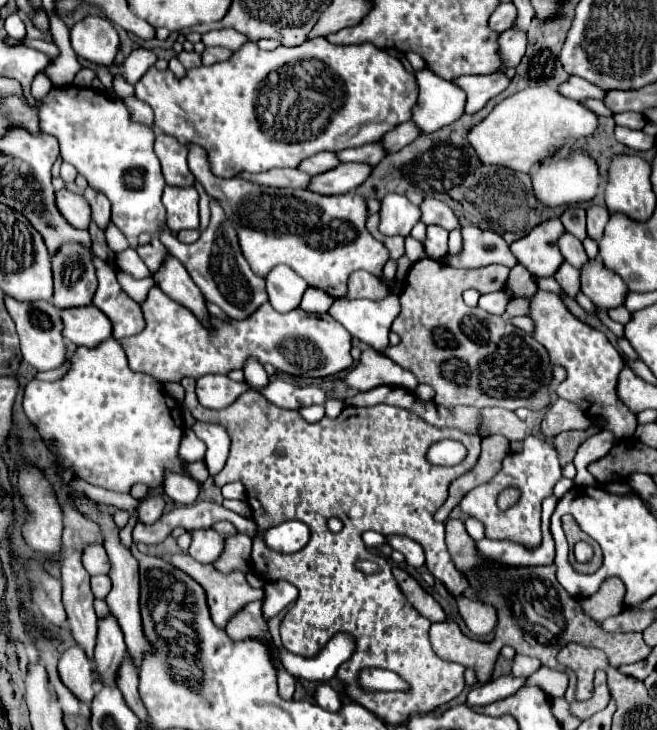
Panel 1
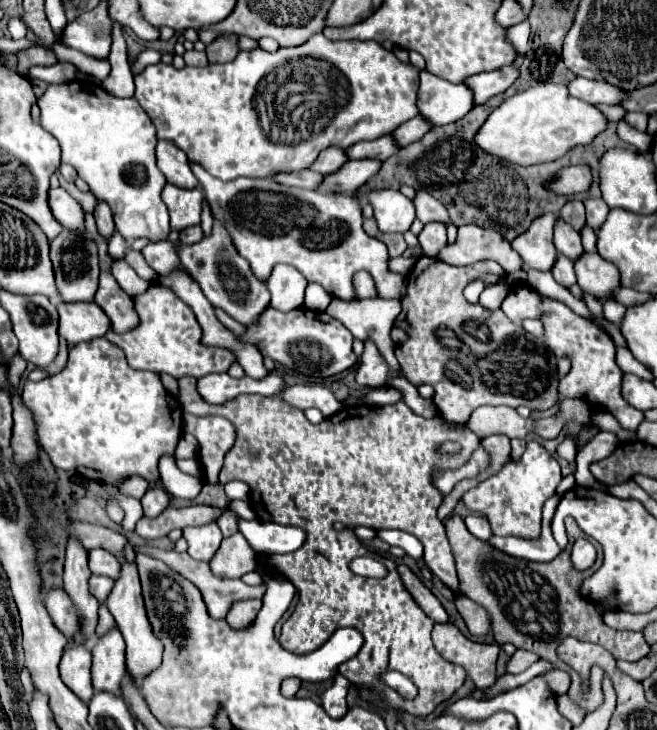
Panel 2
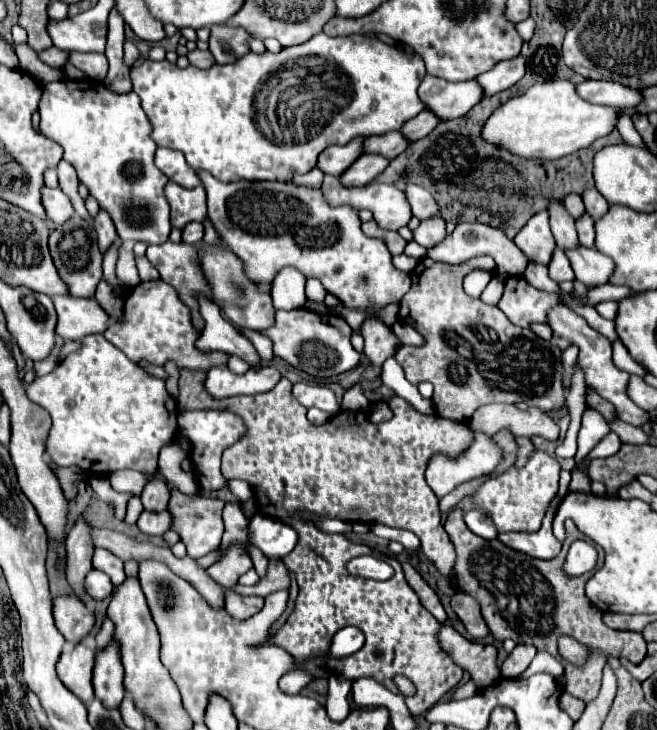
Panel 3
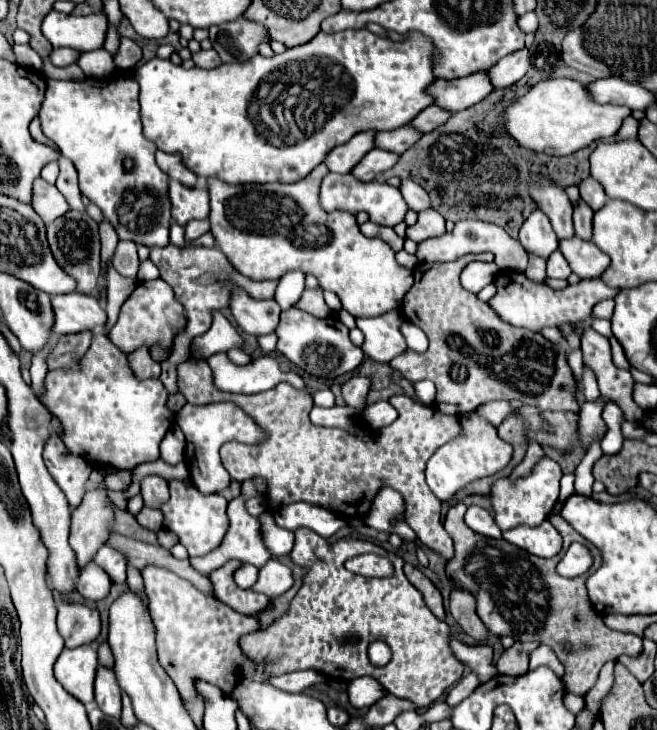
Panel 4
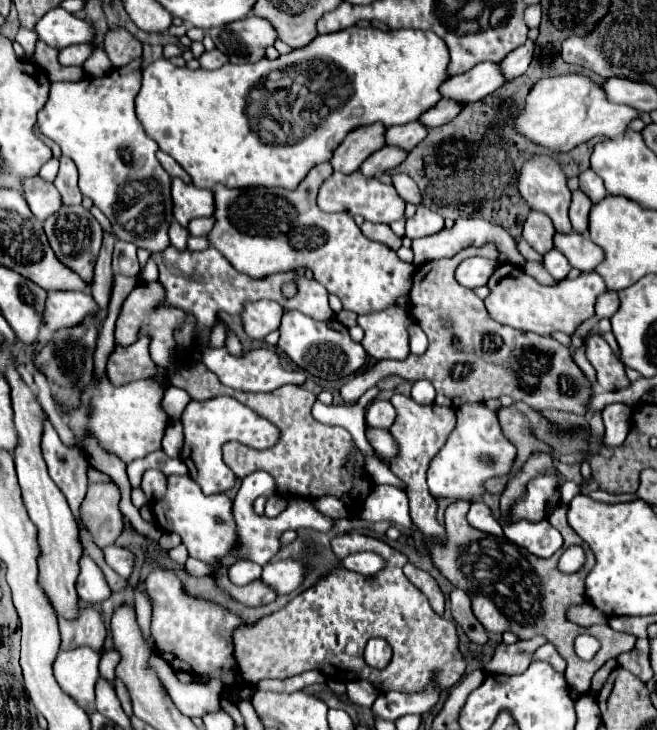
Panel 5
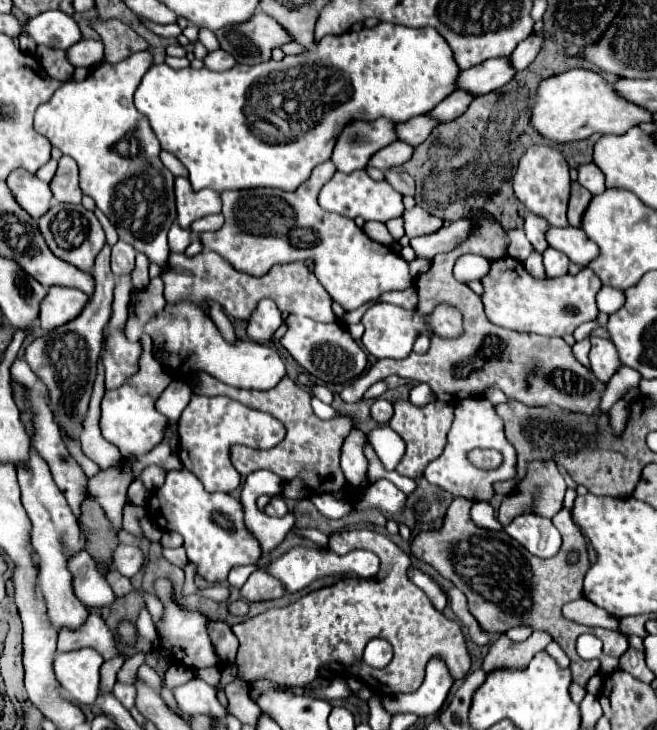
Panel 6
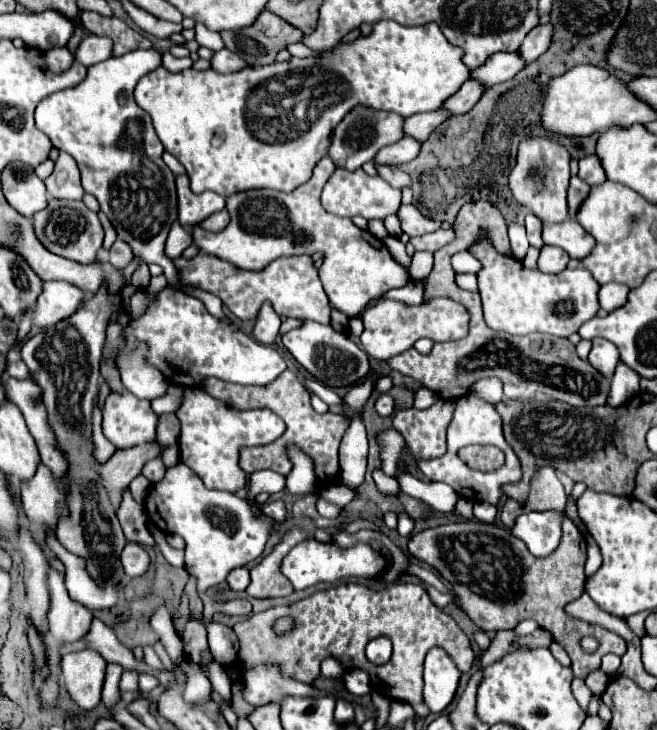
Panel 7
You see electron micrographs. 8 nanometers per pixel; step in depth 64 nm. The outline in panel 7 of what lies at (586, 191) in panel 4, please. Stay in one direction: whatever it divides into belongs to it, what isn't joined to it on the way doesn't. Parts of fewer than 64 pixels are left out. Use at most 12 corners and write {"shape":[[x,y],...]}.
{"shape":[[596,156],[580,160],[578,176],[588,186],[606,182],[604,170]]}

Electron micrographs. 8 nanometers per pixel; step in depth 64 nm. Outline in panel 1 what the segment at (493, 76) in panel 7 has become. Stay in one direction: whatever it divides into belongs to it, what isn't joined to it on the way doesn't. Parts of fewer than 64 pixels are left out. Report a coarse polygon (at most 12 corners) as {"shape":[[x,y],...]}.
{"shape":[[416,72],[412,122],[432,134],[464,114],[464,92]]}

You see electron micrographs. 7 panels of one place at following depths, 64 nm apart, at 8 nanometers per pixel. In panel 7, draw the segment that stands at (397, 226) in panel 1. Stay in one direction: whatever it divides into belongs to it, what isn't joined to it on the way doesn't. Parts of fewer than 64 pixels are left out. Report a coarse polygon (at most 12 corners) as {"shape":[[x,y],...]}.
{"shape":[[340,170],[322,190],[336,216],[384,220],[400,208],[400,190],[382,178]]}

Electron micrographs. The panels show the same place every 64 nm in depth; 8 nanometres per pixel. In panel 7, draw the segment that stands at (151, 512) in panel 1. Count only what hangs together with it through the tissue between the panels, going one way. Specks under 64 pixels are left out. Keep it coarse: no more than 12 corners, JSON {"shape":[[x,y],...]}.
{"shape":[[160,458],[148,460],[142,468],[150,484],[164,478],[166,466]]}

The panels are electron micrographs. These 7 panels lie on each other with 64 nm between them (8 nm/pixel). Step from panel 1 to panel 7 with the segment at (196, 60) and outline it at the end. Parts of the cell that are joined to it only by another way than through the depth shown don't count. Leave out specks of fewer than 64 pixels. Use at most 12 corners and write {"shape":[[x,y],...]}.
{"shape":[[224,48],[210,64],[216,72],[236,72],[246,66],[238,54]]}

